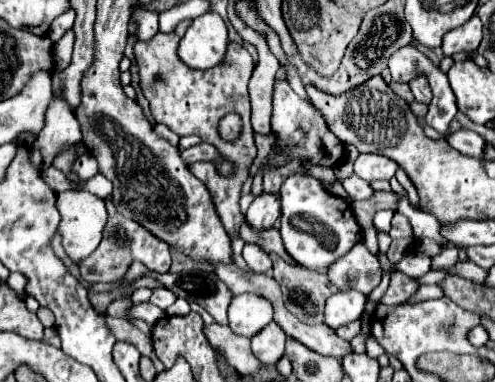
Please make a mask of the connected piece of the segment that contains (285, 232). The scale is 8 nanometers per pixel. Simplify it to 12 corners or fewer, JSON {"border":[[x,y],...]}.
{"border":[[313,176],[281,186],[289,256],[323,274],[361,242],[353,208]]}

